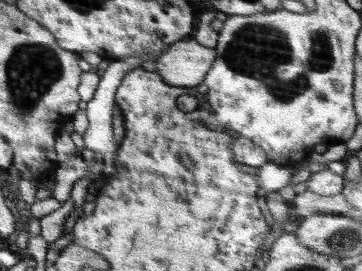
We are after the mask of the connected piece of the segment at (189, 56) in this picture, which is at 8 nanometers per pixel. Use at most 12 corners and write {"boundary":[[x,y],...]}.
{"boundary":[[190,38],[155,61],[169,85],[197,87],[218,54]]}

